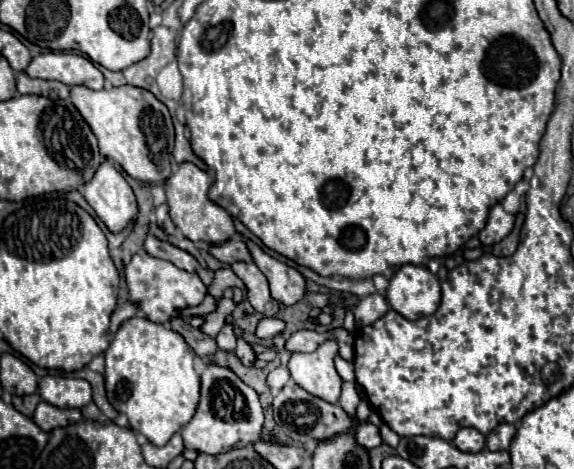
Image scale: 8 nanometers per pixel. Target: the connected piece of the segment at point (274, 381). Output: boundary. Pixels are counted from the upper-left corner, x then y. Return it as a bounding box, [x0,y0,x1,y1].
[266,366,290,392]

